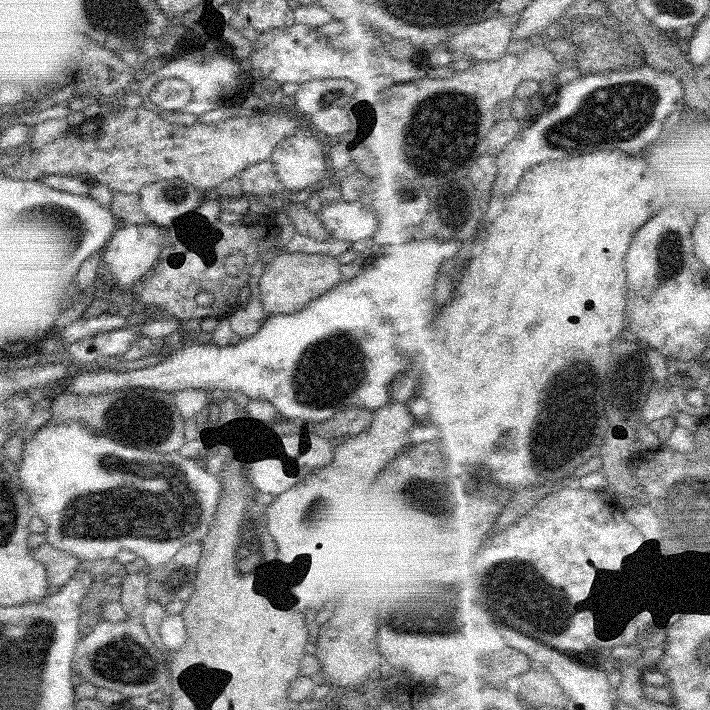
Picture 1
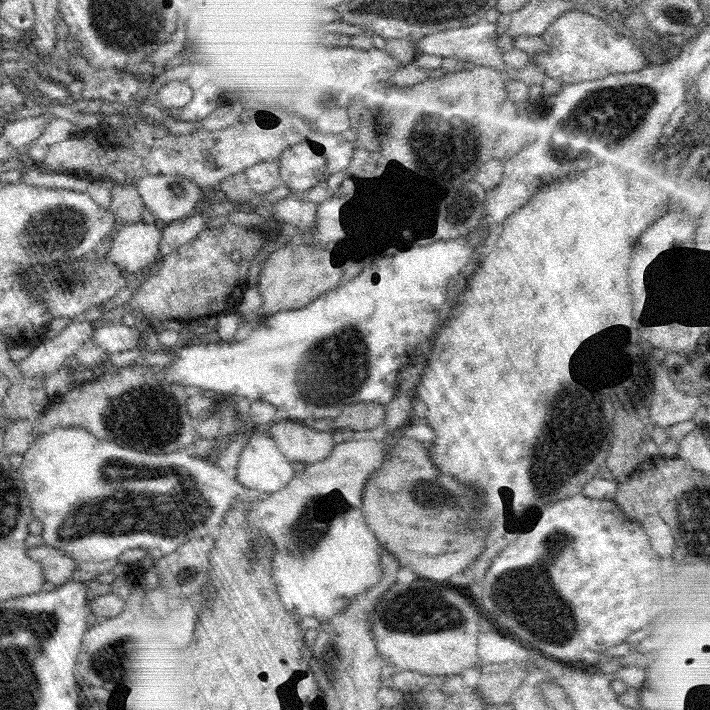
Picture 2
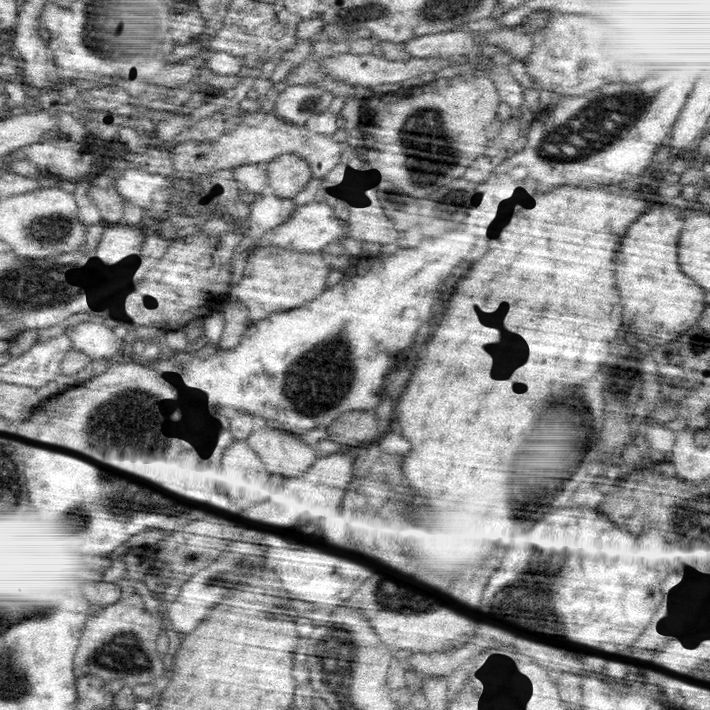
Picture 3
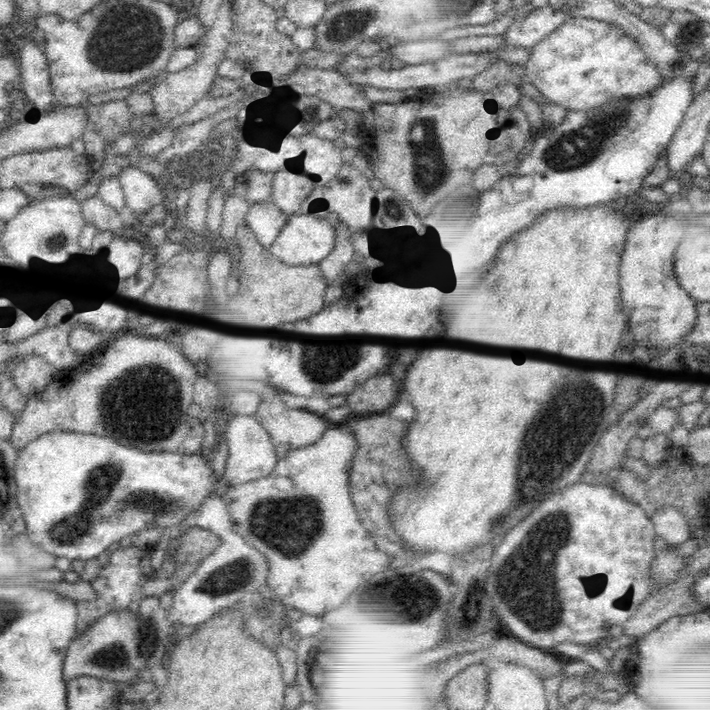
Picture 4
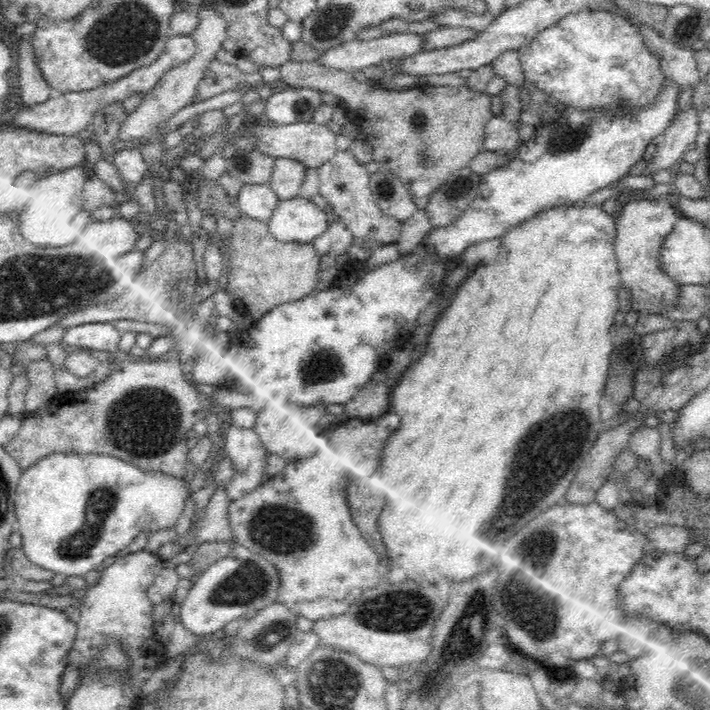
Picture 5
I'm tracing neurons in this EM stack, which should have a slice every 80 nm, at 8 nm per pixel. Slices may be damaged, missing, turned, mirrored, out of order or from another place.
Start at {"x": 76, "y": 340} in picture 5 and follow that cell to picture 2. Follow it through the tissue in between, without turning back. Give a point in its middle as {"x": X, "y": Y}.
{"x": 113, "y": 336}

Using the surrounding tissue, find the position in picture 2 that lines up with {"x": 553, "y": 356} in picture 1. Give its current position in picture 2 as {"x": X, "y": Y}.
{"x": 560, "y": 363}

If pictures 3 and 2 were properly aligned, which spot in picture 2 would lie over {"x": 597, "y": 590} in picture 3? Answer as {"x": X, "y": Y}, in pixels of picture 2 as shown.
{"x": 602, "y": 580}

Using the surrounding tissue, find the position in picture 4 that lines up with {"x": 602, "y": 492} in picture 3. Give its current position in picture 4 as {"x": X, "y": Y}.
{"x": 614, "y": 467}

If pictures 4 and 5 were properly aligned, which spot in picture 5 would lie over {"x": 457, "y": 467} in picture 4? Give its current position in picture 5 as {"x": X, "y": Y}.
{"x": 449, "y": 476}

